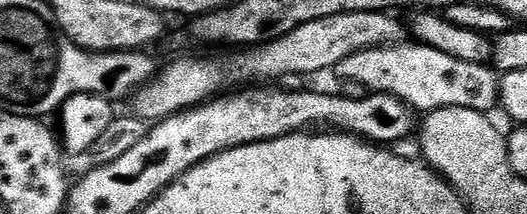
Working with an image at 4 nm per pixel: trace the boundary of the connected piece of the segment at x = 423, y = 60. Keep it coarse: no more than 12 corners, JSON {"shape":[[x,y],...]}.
{"shape":[[418,41],[351,53],[336,70],[414,112],[491,113],[500,78]]}

